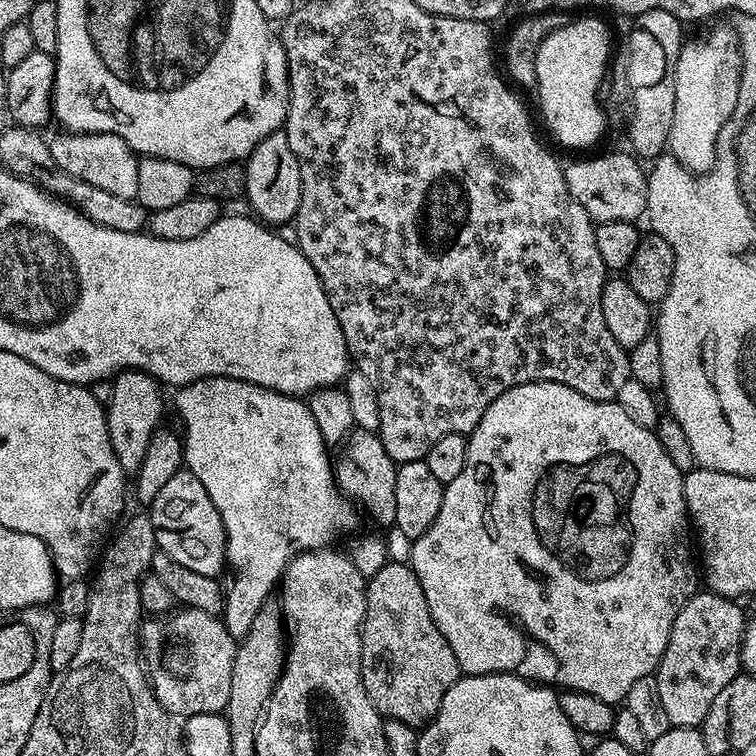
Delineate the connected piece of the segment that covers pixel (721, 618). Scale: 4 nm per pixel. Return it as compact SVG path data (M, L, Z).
M700 590L681 606L674 626L670 626L670 638L654 675L666 718L677 728L703 724L710 702L730 686L734 677L741 675L740 647L746 615L736 604L739 603L735 599Z

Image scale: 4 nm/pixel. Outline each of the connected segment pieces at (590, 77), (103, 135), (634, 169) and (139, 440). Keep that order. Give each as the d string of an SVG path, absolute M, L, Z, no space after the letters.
M588 16L585 20L569 19L566 26L554 30L538 46L538 58L536 59L536 87L535 95L540 95L540 112L544 115L544 124L552 131L552 136L560 144L568 148L588 148L600 140L600 135L606 128L604 110L601 107L602 86L605 83L606 73L610 68L610 50L608 47L612 40L608 37L608 28L600 20Z
M60 130L57 133L56 137L48 140L48 149L57 168L61 168L75 180L90 182L90 186L98 186L98 190L107 190L110 194L118 194L118 198L136 200L140 160L137 153L132 151L132 148L121 136L115 136L109 132Z
M612 152L609 156L596 156L593 160L576 160L564 168L564 181L570 194L596 224L636 222L646 213L648 177L645 169L640 169L641 161L625 152Z
M135 370L120 373L112 380L112 385L114 394L110 394L110 402L106 405L110 446L114 450L114 458L118 458L125 473L136 474L142 466L142 458L146 458L150 438L156 433L156 429L161 427L165 389L160 381L150 374Z

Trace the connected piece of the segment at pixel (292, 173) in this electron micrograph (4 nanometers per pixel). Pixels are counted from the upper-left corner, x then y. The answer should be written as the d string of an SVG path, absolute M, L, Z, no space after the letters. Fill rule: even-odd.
M283 130L270 134L266 138L262 138L262 142L258 142L258 146L251 152L244 164L244 173L246 174L246 190L244 191L244 196L246 197L247 207L249 209L253 208L251 211L265 225L291 225L296 219L296 211L302 198L302 174L300 173L298 158L294 158L294 150L290 150L290 142Z

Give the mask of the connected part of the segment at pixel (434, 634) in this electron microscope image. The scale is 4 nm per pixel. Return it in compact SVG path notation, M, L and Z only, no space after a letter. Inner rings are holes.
M389 562L378 570L378 574L367 577L366 614L364 625L360 627L360 665L366 694L370 694L370 702L374 702L381 717L406 722L406 726L417 730L436 717L442 698L446 698L446 690L450 690L462 675L458 658L454 658L454 650L450 650L450 642L442 638L442 630L438 630L434 618L430 618L422 582L414 574L411 563Z

